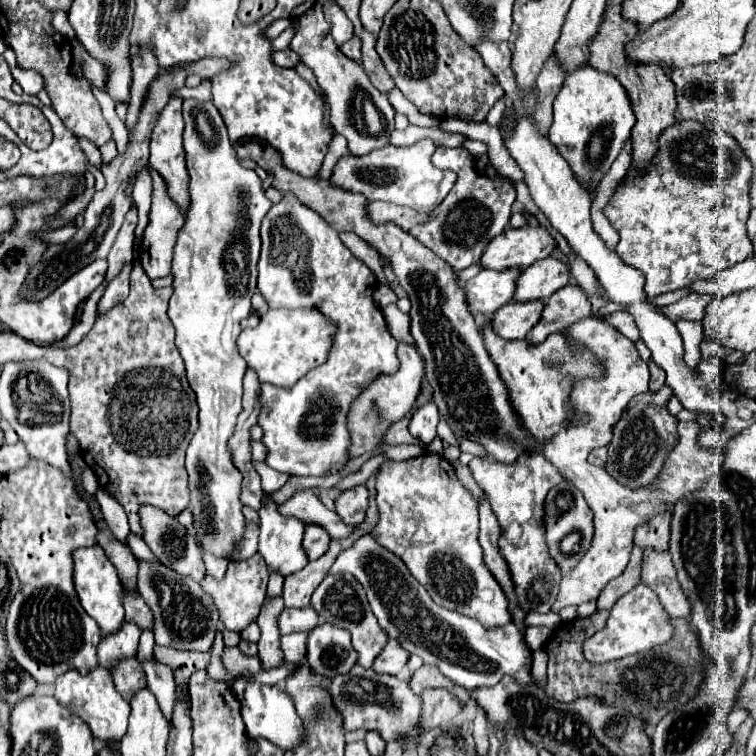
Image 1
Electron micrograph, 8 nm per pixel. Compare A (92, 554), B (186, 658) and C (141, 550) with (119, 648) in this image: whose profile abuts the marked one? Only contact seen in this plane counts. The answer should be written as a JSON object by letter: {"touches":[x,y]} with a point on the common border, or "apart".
{"A":{"touches":[114,631]},"B":"apart","C":"apart"}

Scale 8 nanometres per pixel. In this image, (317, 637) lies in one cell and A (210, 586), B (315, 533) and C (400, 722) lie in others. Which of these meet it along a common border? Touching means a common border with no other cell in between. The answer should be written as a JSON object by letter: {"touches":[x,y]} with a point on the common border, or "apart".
{"A":"apart","B":"apart","C":{"touches":[345,674]}}

